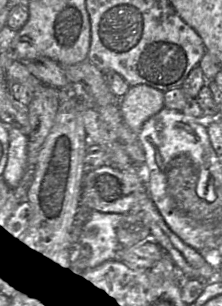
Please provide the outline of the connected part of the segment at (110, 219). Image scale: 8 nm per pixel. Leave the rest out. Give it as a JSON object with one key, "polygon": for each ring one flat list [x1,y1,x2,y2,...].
{"polygon":[[90,211,79,235,77,243,88,245,90,255,87,268,94,268,108,260,118,259,120,243,117,228,124,214]]}

